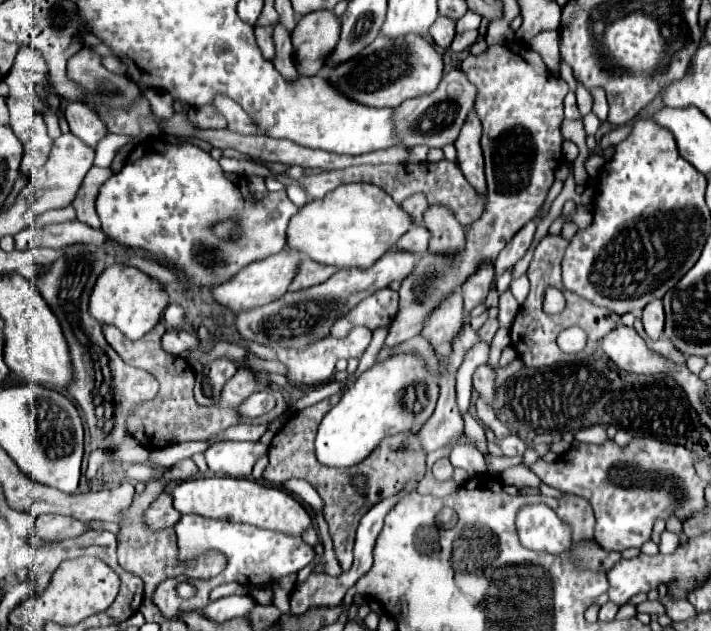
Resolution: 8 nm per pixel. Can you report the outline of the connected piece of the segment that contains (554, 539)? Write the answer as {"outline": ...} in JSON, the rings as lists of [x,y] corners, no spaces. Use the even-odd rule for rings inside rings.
{"outline":[[[535,503],[517,513],[517,533],[521,545],[531,551],[561,555],[569,545],[567,523],[563,523],[547,505]]]}

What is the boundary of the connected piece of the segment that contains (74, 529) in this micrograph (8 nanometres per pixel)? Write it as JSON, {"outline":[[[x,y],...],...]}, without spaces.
{"outline":[[[39,515],[35,529],[43,541],[63,541],[63,539],[79,537],[91,527],[85,521],[67,515]]]}

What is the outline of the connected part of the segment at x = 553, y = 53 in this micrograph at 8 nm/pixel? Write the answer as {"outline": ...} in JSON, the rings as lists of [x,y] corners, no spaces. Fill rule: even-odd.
{"outline":[[[557,29],[537,33],[529,41],[529,49],[541,55],[543,63],[547,65],[547,69],[553,71],[553,69],[559,67],[559,31]]]}

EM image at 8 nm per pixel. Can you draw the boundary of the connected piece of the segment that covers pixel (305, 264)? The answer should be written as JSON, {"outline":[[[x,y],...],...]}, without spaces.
{"outline":[[[301,259],[299,267],[297,267],[297,273],[295,273],[295,277],[293,277],[291,285],[289,285],[289,291],[299,291],[299,289],[313,287],[313,285],[329,279],[335,271],[337,269],[313,263],[311,259]]]}

